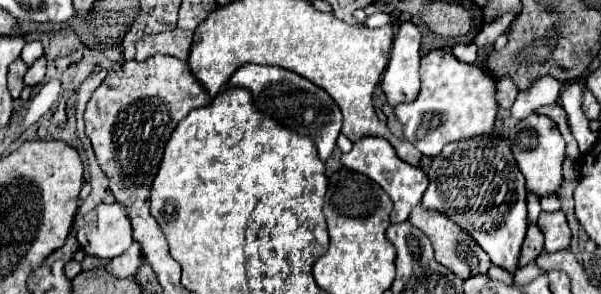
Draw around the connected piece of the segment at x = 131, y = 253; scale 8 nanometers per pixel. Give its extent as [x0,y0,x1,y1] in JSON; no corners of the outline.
[106,240,144,278]

